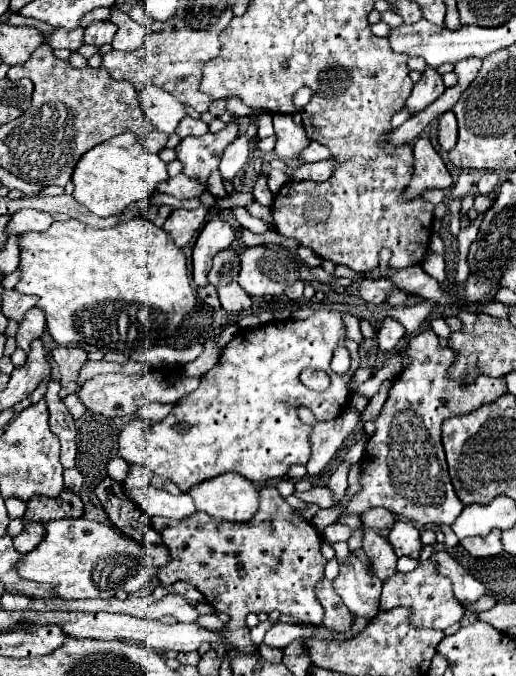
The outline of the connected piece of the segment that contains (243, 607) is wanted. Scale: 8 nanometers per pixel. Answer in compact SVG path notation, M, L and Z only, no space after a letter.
M263 485L259 495L261 505L257 517L247 523L217 521L201 511L181 521L165 517L151 519L151 525L161 533L171 555L167 567L159 569L161 583L173 585L175 581L187 581L195 585L207 603L231 617L223 637L245 653L258 652L245 625L247 613L279 611L297 623L311 625L321 625L325 615L315 595L315 585L323 579L327 563L321 555L321 533L273 485Z

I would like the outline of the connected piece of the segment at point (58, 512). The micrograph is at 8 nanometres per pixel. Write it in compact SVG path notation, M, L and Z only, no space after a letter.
M63 489L59 497L31 497L27 501L25 521L53 521L53 519L65 519L65 517L81 517L83 515L83 503L73 493L73 489Z

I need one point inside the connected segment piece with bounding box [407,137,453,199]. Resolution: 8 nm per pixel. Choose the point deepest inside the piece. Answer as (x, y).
(429, 172)

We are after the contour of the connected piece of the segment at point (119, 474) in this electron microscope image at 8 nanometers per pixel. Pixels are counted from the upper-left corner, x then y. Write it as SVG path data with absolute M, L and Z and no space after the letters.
M113 457L113 459L107 463L107 473L113 475L115 481L123 483L123 479L127 477L127 467L129 467L129 465L127 465L125 459L121 459L121 457Z

